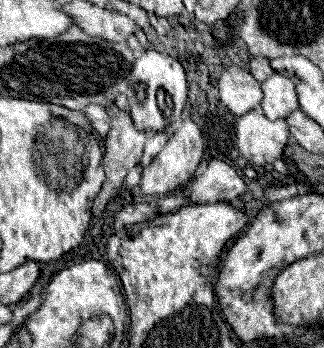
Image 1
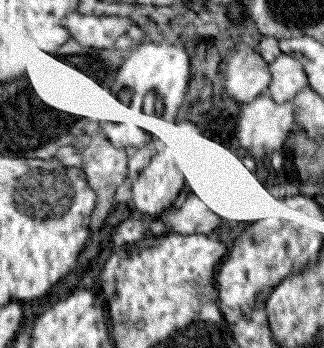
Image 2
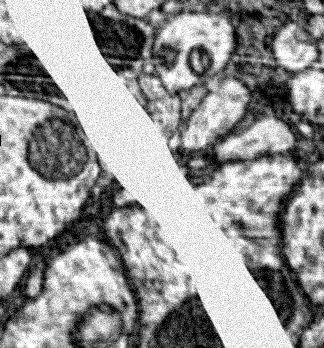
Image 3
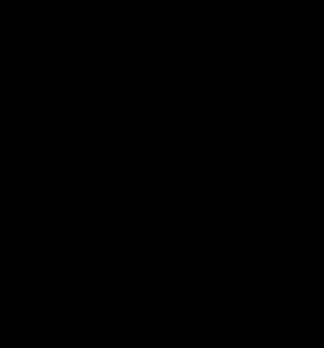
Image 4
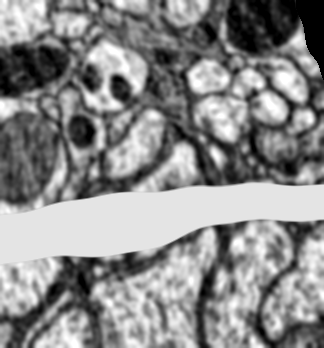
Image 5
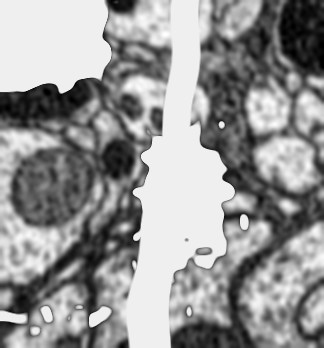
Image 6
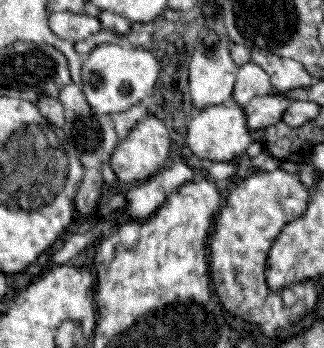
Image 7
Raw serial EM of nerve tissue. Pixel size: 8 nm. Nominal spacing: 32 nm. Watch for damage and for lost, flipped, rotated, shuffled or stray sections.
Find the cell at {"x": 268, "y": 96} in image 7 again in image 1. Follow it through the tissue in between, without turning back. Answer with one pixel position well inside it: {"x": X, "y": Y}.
{"x": 313, "y": 138}

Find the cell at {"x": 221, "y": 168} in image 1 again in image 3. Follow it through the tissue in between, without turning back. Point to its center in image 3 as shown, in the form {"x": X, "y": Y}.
{"x": 272, "y": 138}

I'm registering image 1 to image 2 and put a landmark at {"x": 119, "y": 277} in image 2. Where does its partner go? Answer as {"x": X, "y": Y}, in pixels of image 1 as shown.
{"x": 124, "y": 255}

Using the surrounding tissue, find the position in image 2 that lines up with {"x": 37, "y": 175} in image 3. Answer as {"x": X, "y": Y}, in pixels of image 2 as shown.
{"x": 26, "y": 220}

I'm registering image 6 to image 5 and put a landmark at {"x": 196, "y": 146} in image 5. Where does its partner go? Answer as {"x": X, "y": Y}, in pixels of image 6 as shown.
{"x": 263, "y": 196}

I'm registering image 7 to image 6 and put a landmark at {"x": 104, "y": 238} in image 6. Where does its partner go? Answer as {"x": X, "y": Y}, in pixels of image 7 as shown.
{"x": 101, "y": 216}

